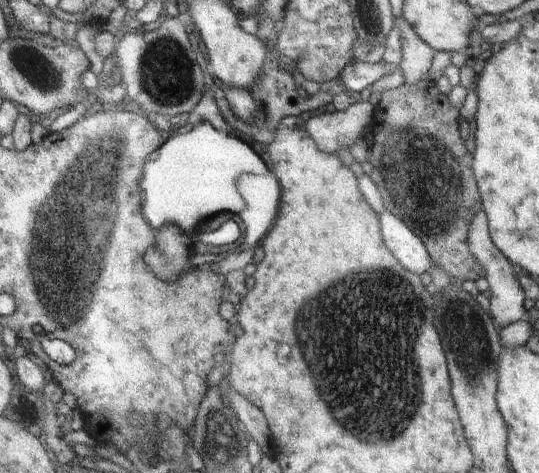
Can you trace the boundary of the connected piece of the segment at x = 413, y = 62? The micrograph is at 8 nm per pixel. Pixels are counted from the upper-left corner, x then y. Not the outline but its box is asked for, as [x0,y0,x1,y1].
[396,18,435,84]

